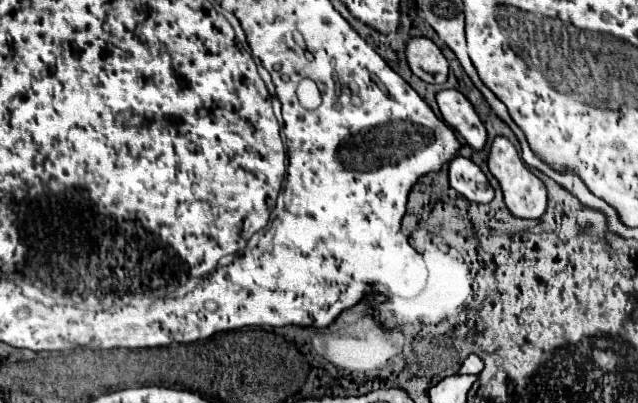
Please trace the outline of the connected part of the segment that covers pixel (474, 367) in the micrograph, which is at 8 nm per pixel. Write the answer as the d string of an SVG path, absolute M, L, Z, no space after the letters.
M471 354L471 356L467 356L467 358L465 358L465 362L461 364L459 374L479 374L481 370L483 370L483 362L479 360L479 356Z

